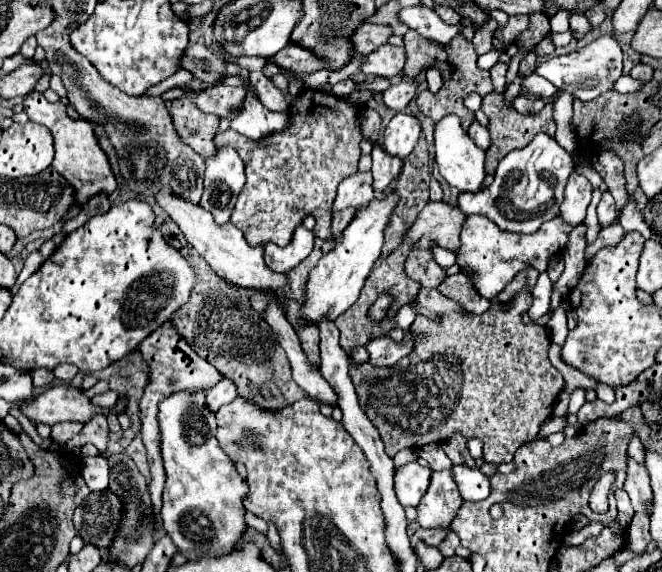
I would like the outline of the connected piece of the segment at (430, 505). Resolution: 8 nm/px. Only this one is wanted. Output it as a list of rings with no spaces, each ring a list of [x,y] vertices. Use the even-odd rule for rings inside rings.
[[[448,470],[432,472],[430,488],[416,506],[416,522],[422,528],[448,528],[450,522],[456,518],[460,504],[462,496],[452,474]]]

